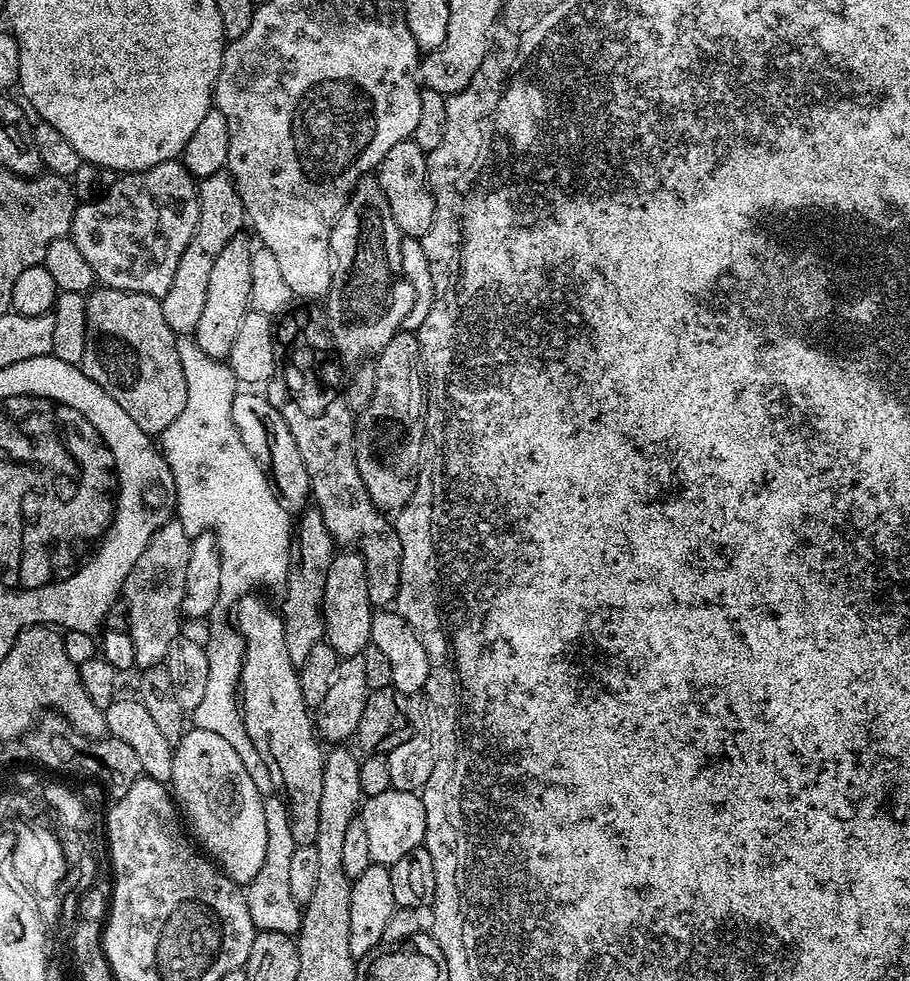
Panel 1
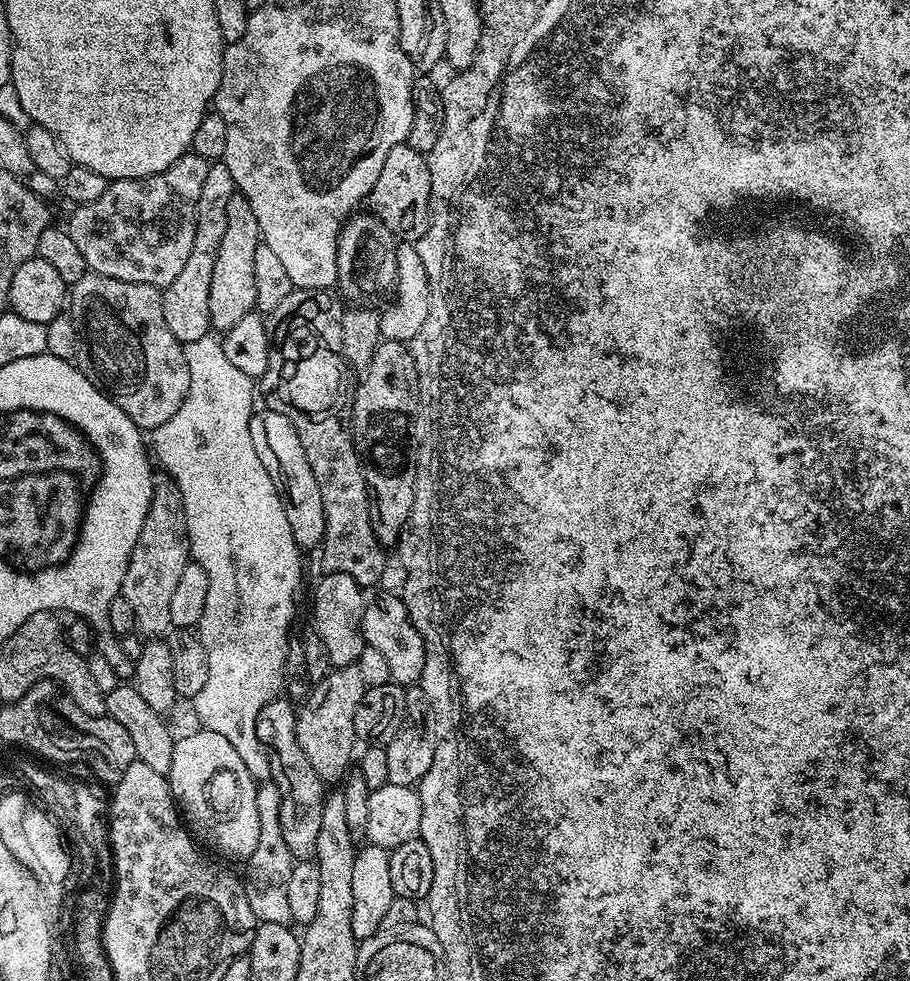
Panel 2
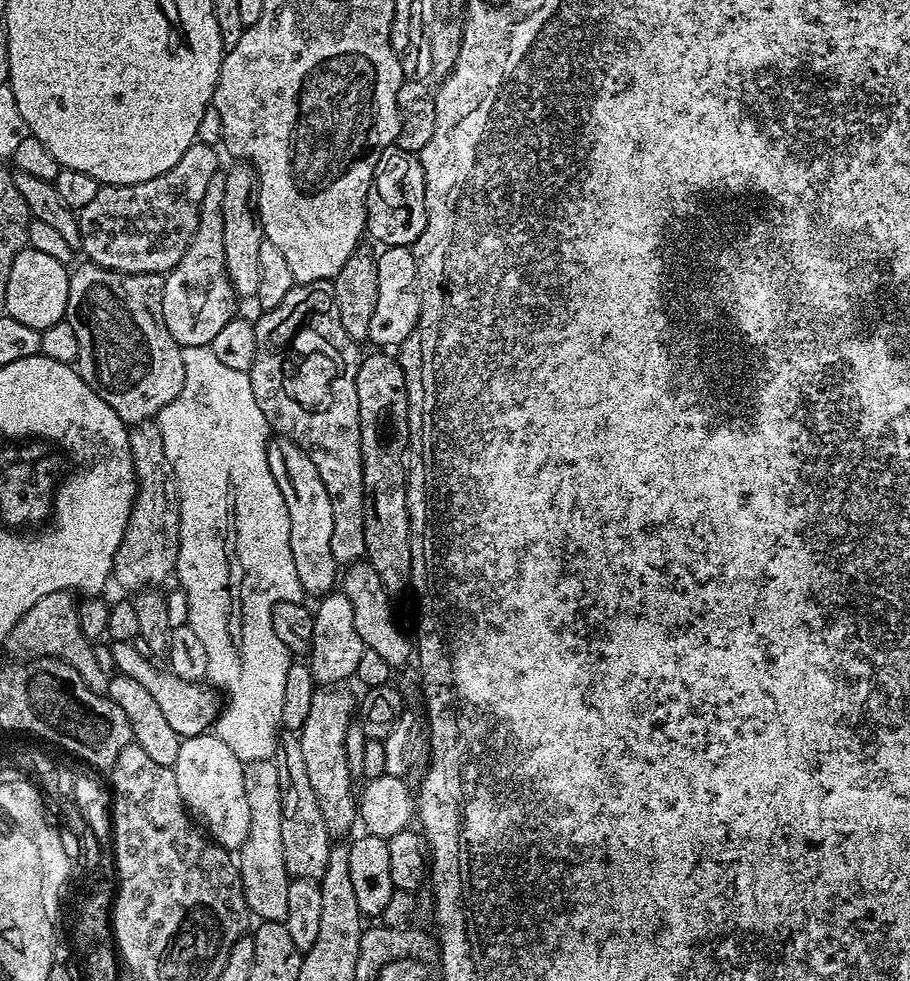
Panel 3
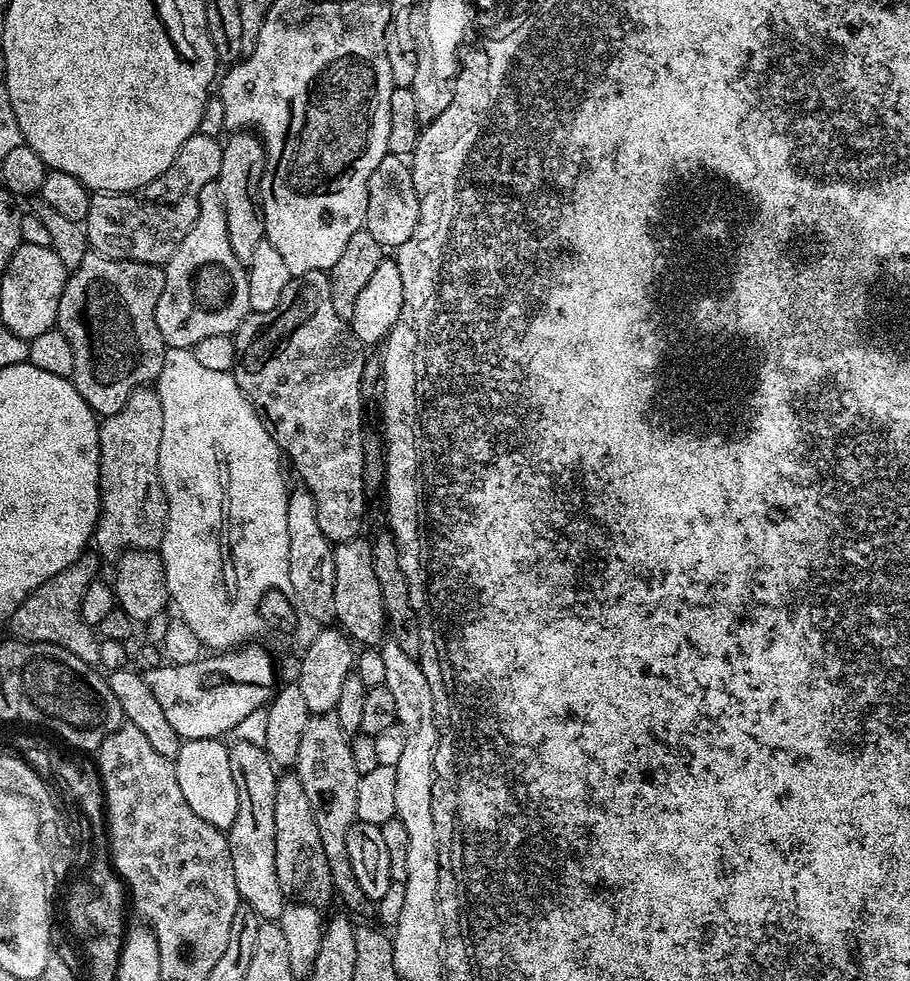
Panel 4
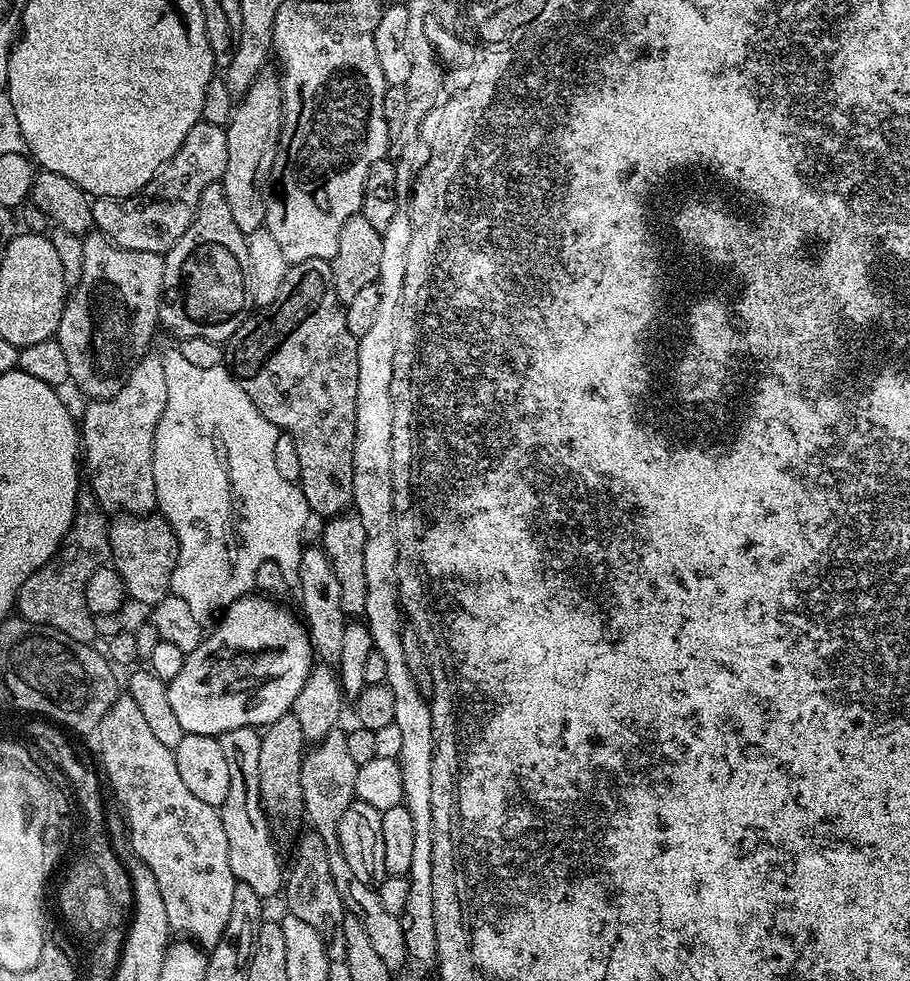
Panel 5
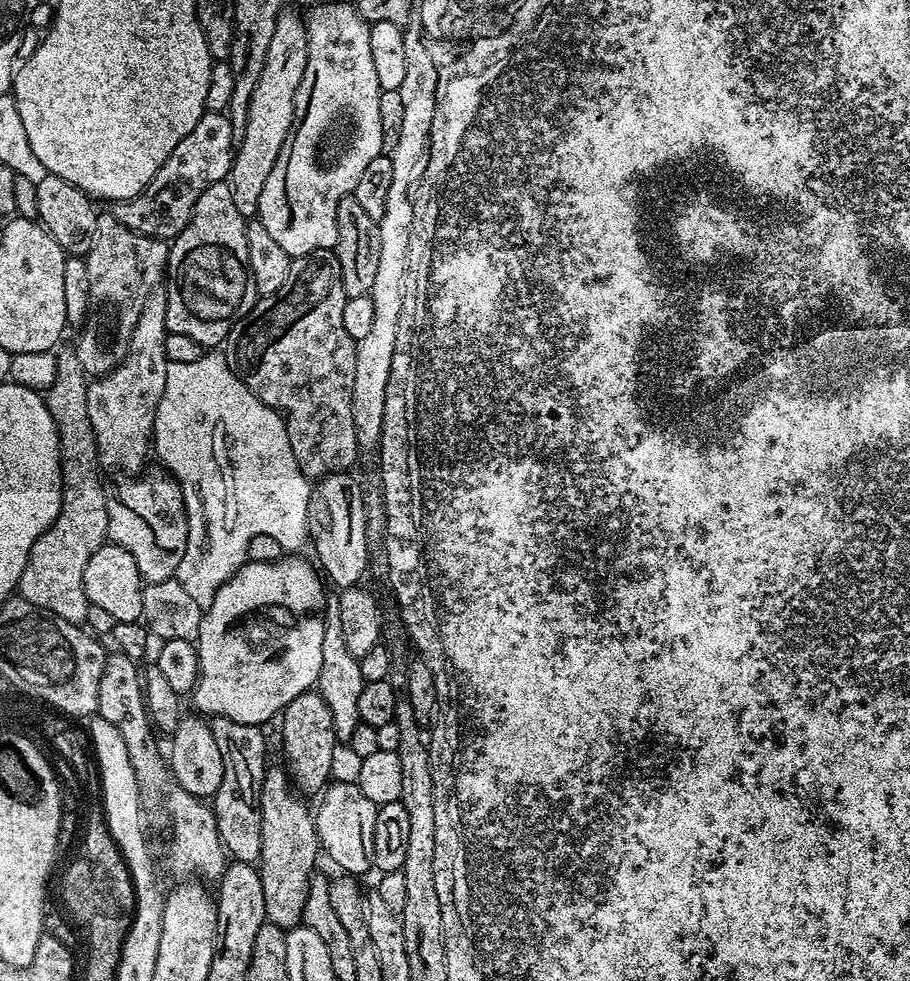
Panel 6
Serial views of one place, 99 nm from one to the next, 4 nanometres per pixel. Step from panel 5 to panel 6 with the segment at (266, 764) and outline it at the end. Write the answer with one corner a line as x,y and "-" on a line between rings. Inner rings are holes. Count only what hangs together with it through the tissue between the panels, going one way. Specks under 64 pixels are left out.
265,767
260,787
260,817
262,818
262,850
258,861
258,871
262,878
262,898
266,898
267,923
276,924
282,929
297,927
304,919
306,894
310,878
317,871
316,855
321,855
320,839
316,836
316,821
311,807
307,808
300,800
291,776
283,767

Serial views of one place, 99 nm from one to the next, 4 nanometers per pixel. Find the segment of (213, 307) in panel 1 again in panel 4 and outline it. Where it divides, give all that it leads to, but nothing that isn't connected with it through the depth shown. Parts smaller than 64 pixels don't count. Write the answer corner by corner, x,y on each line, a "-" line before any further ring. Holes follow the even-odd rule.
247,131
236,132
232,137
229,135
223,141
222,170
218,170
214,181
222,194
222,206
226,210
226,230
230,234
230,247
245,265
248,265
251,256
254,255
254,249
258,247
258,242
262,242
266,238
264,234
264,208
260,204
260,183
264,177
266,150
264,149
264,141
260,139
259,135
255,131

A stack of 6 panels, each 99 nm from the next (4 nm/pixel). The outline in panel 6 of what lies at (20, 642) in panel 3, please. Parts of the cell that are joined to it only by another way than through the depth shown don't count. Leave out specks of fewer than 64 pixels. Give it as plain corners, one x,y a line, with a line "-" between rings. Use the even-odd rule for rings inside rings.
57,351
56,365
58,366
58,374
52,385
48,387
46,399
60,439
60,469
64,483
62,506
58,518
54,518
54,522
38,538
38,542
34,542
28,555
26,570
22,570
18,594
26,602
52,608
53,611
68,617
70,620
83,619
87,621
89,602
82,586
82,574
86,574
86,562
90,562
94,550
98,550
108,540
108,498
106,487
104,488
103,482
100,481
102,469
96,457
94,426
90,426
90,414
86,410
86,390
90,383
90,377
82,370
82,364
78,362
75,351

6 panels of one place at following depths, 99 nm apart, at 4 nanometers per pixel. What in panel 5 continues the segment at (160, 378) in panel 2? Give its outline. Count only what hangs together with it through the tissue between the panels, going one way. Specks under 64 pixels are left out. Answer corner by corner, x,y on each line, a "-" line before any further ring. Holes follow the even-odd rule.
95,230
83,237
82,278
64,301
55,340
66,354
70,381
92,400
108,400
130,378
143,356
149,355
152,335
160,324
160,297
164,295
164,256
146,250
126,250

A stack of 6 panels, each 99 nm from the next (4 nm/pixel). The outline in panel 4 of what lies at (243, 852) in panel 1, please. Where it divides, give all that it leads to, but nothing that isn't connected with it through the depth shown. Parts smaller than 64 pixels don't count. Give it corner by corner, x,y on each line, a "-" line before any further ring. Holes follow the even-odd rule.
220,738
184,740
174,761
178,786
190,810
194,810
198,818
210,822
210,826
221,830
234,826
234,817
238,814
238,786
234,786
234,774
230,774
229,745
224,742

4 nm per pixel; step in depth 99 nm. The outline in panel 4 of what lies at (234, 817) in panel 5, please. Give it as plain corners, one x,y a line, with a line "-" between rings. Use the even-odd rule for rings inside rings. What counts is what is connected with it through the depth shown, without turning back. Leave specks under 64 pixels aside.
236,740
228,753
230,774
234,774
234,786
238,786
238,814
234,817
234,826
226,830
230,862
234,862
234,882
241,901
250,905
260,915
261,921
276,922
286,903
282,886
278,886
278,870
274,862
274,798
278,768
262,744

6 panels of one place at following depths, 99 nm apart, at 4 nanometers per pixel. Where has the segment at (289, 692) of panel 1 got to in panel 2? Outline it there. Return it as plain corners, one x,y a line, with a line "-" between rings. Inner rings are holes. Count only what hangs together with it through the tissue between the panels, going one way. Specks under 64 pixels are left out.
277,698
269,702
258,714
258,738
268,749
271,783
278,786
282,806
280,807
280,821
282,822
282,838
286,846
290,846
293,861
315,861
318,830
322,830
322,810
326,785
314,774
314,766
310,766
310,758
302,754
302,746
298,746
296,733
297,709
293,701
287,698

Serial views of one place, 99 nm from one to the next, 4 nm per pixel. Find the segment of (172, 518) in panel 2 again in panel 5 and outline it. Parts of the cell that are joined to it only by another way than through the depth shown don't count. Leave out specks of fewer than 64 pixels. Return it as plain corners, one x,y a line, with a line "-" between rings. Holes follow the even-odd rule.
160,354
143,356
118,394
108,400
92,400
85,406
84,420
82,416
78,424
82,437
82,464
86,469
87,487
96,496
105,513
143,517
157,507
152,459
162,410
166,410
166,370
163,355

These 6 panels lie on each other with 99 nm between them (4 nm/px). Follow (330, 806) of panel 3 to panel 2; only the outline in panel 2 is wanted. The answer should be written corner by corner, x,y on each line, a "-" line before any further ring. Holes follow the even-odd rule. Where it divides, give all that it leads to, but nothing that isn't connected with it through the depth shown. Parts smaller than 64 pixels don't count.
347,664
345,668
332,668
322,679
315,681
307,700
299,705
296,717
298,746
302,746
302,754
310,758
314,774
318,774
325,785
339,785
353,763
358,748
354,714
362,702
364,689
362,674
358,674
355,664

